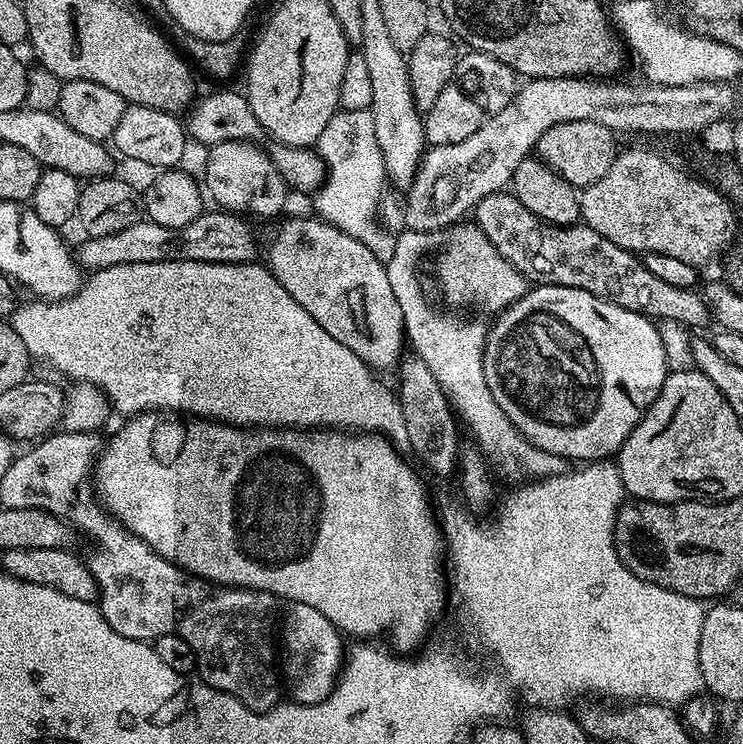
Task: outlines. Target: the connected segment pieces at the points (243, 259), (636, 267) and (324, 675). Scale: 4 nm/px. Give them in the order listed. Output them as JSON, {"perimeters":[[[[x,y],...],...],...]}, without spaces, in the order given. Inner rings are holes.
{"perimeters":[[[[205,210],[198,218],[194,218],[194,222],[181,228],[158,226],[158,222],[141,218],[137,224],[126,226],[126,230],[85,239],[80,252],[78,248],[78,263],[84,270],[163,260],[198,260],[215,264],[253,263],[257,259],[256,236],[247,224],[249,221],[227,210],[215,211]]],[[[508,190],[486,194],[486,198],[479,200],[474,209],[474,222],[490,238],[494,248],[524,277],[536,284],[553,284],[586,290],[598,298],[610,301],[611,304],[617,304],[631,312],[640,312],[649,318],[677,320],[689,330],[704,328],[708,322],[710,323],[708,303],[699,291],[662,282],[657,275],[650,274],[650,270],[637,253],[628,252],[622,246],[614,246],[610,238],[602,238],[598,230],[586,223],[577,222],[567,226],[547,224],[545,220],[530,214],[530,210],[526,210],[526,206],[522,206],[522,202],[518,202],[518,198]]],[[[289,603],[287,608],[288,613],[282,616],[282,676],[286,681],[286,692],[297,704],[317,704],[329,696],[340,678],[346,659],[346,644],[340,641],[340,629],[332,625],[326,614],[314,610],[314,606]]]]}

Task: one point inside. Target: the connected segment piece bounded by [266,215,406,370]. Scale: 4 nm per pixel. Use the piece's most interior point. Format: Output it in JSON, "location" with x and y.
{"location":[331,273]}

